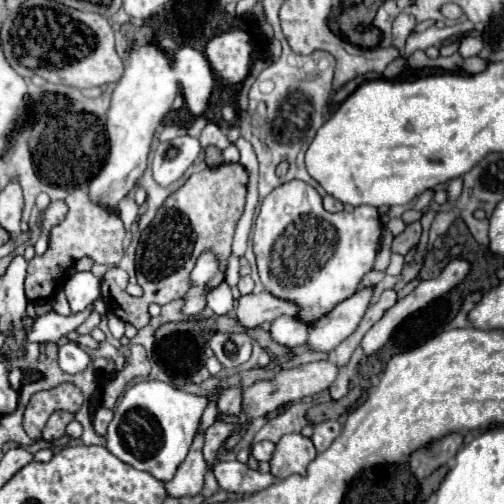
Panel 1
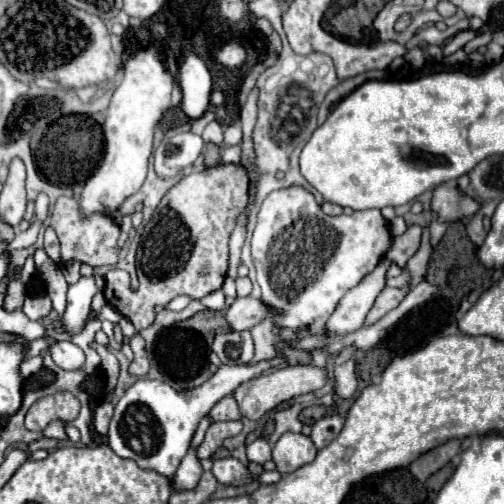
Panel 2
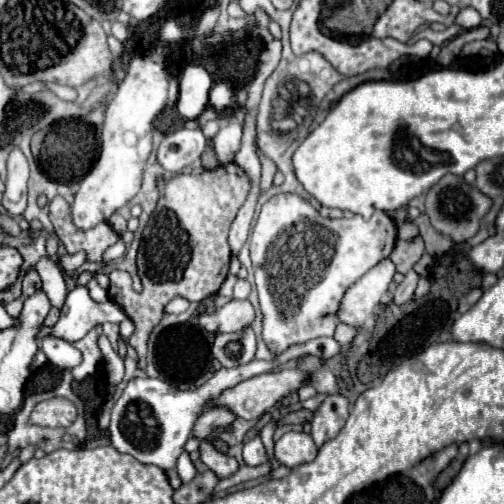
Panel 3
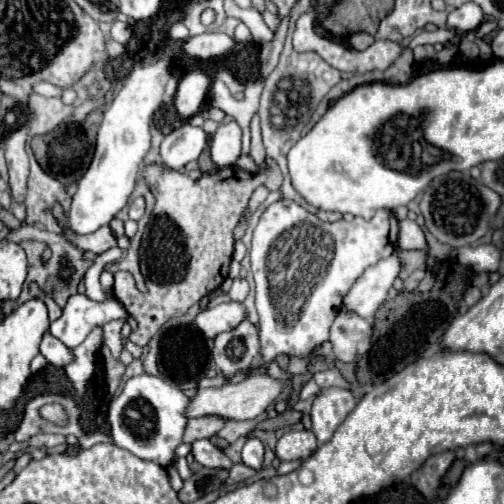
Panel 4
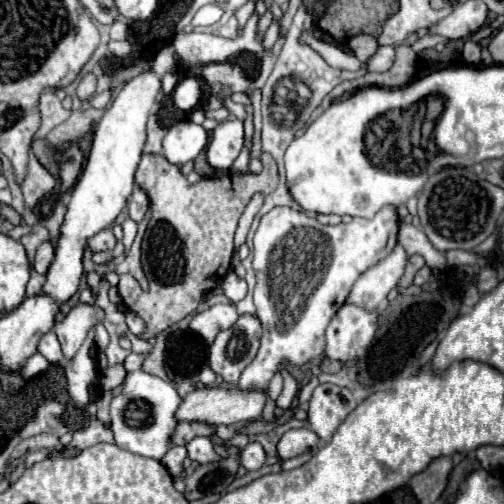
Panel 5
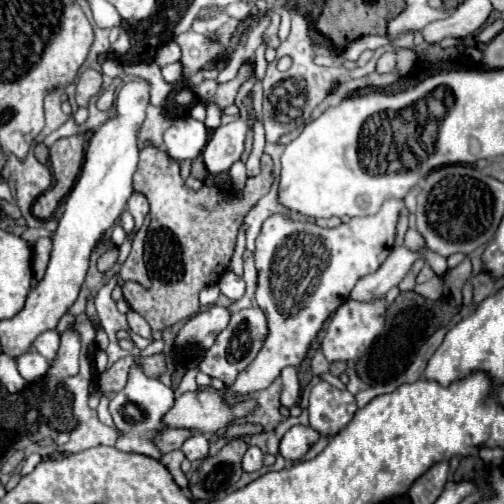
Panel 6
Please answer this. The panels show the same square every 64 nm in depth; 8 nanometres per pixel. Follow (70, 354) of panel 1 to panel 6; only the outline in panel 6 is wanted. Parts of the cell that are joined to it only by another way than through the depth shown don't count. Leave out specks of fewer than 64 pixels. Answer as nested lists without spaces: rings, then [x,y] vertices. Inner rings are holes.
[[[48,330],[48,332],[42,332],[36,342],[34,342],[34,350],[38,350],[48,362],[52,362],[58,354],[58,346],[60,346],[60,336],[56,330]]]

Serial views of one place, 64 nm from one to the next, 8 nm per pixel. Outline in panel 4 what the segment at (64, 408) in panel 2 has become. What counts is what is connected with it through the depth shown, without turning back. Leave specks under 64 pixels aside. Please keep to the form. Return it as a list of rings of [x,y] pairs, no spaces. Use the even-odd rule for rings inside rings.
[[[46,404],[40,408],[40,418],[58,424],[58,426],[66,426],[68,424],[68,416],[64,412],[64,408],[60,404]]]

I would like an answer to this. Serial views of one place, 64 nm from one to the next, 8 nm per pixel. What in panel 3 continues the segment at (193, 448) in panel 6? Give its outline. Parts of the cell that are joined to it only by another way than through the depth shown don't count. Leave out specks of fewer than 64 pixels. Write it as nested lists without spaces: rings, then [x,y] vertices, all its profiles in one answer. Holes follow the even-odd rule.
[[[202,442],[200,444],[200,458],[202,458],[202,462],[222,480],[222,478],[228,478],[228,476],[232,476],[236,470],[238,470],[238,462],[236,462],[236,458],[232,458],[232,456],[226,456],[226,454],[220,454],[210,442]]]

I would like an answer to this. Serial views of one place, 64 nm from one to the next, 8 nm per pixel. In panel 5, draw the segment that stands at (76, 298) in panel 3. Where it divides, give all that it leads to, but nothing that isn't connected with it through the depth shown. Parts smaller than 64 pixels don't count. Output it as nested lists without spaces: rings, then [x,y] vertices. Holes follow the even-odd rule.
[[[78,302],[70,312],[64,316],[62,322],[54,324],[54,332],[62,344],[64,356],[70,360],[76,350],[82,346],[86,334],[90,328],[94,328],[98,322],[104,320],[104,310],[96,304]]]

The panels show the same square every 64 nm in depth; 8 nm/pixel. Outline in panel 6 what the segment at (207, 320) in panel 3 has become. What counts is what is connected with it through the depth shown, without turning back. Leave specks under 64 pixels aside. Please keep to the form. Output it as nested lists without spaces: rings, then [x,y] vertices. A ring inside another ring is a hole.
[[[210,306],[202,312],[198,312],[196,316],[192,316],[186,326],[180,330],[176,344],[190,344],[190,342],[198,342],[204,348],[210,348],[218,336],[218,332],[222,332],[230,322],[230,310],[224,306]]]

